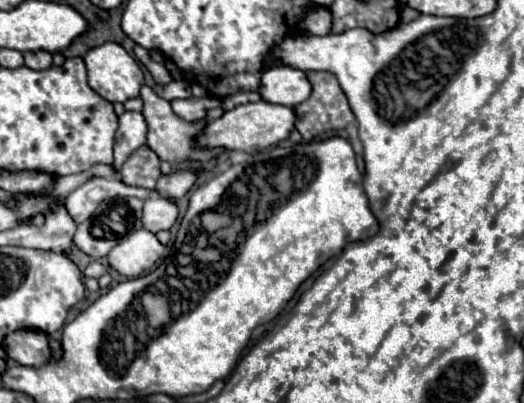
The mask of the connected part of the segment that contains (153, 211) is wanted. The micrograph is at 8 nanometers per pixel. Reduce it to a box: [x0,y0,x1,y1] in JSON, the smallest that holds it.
[142,197,178,233]

